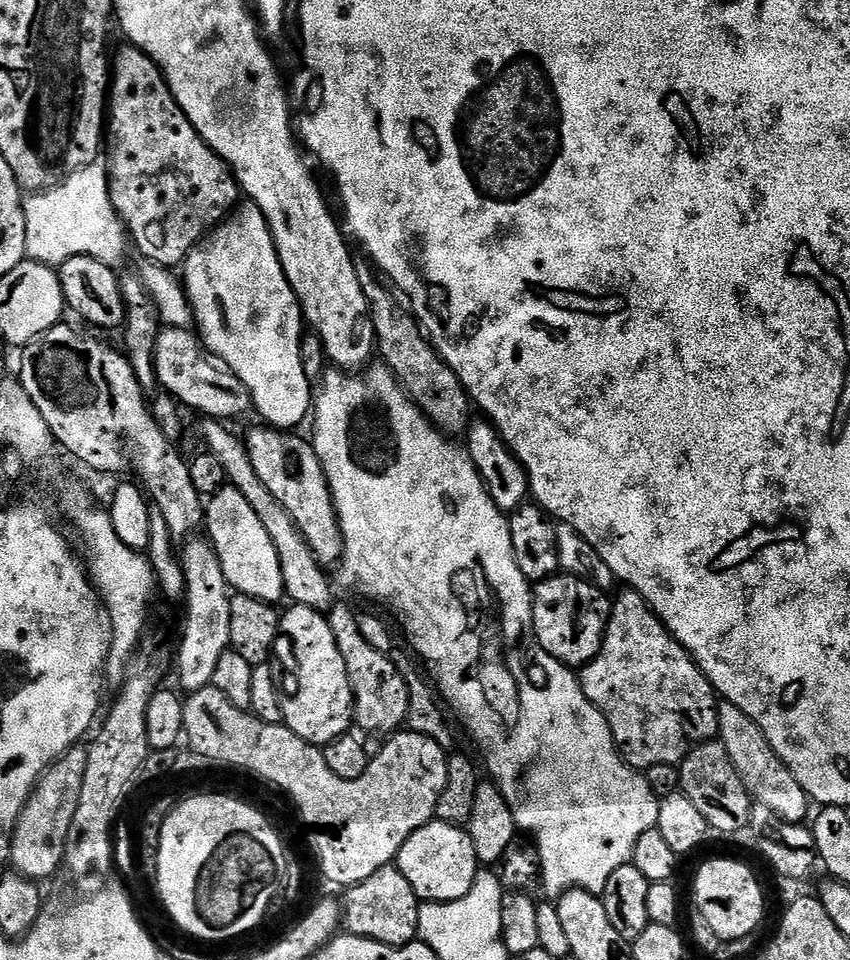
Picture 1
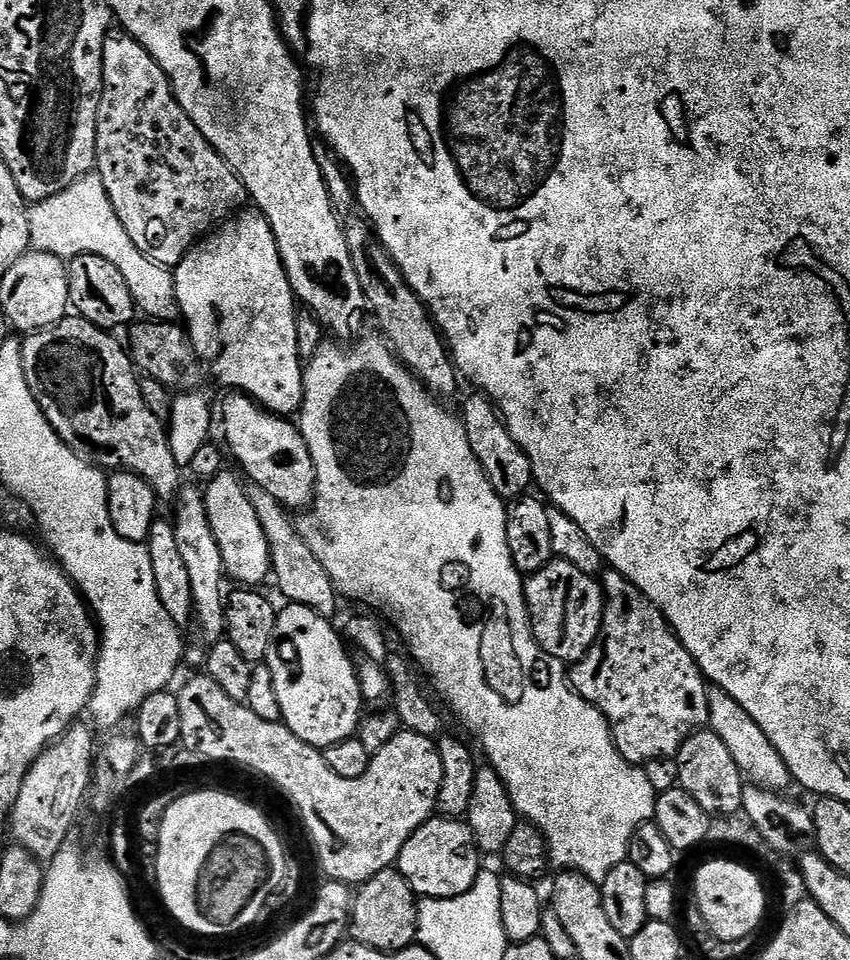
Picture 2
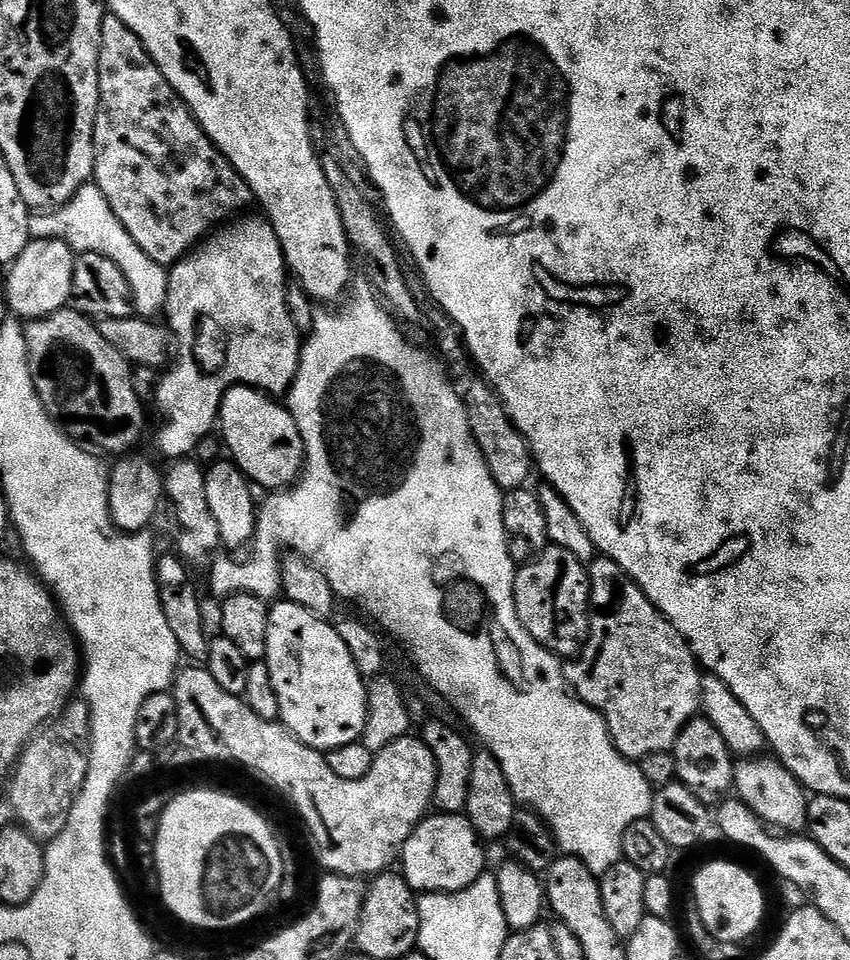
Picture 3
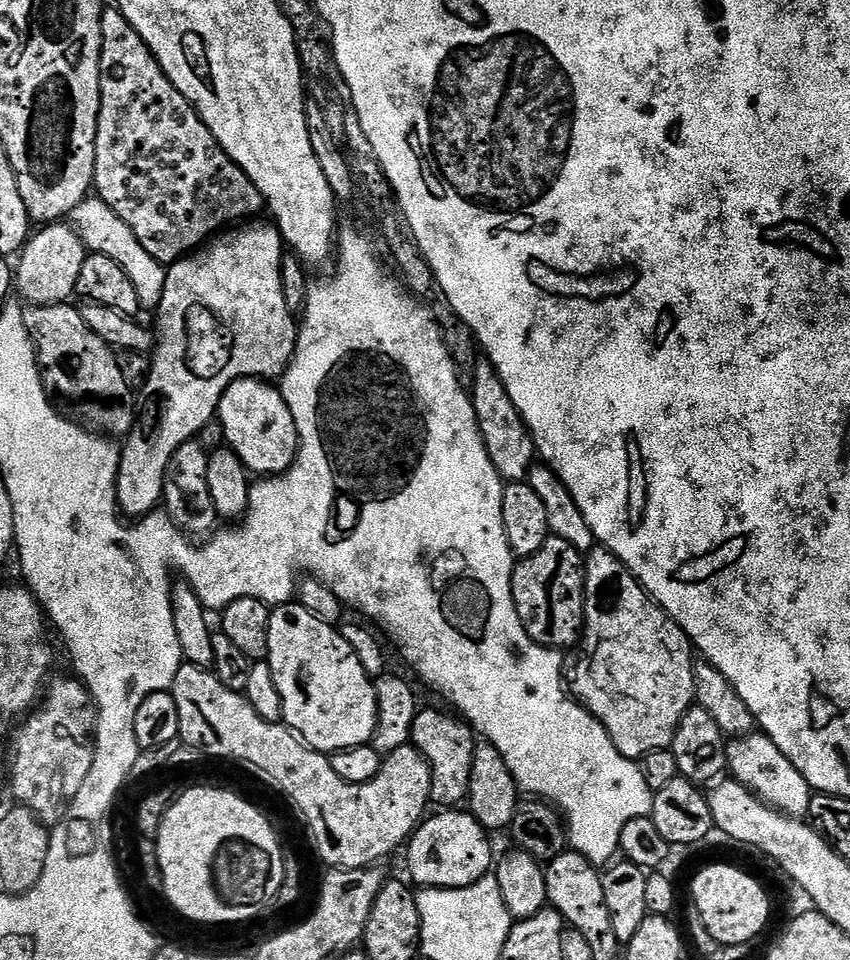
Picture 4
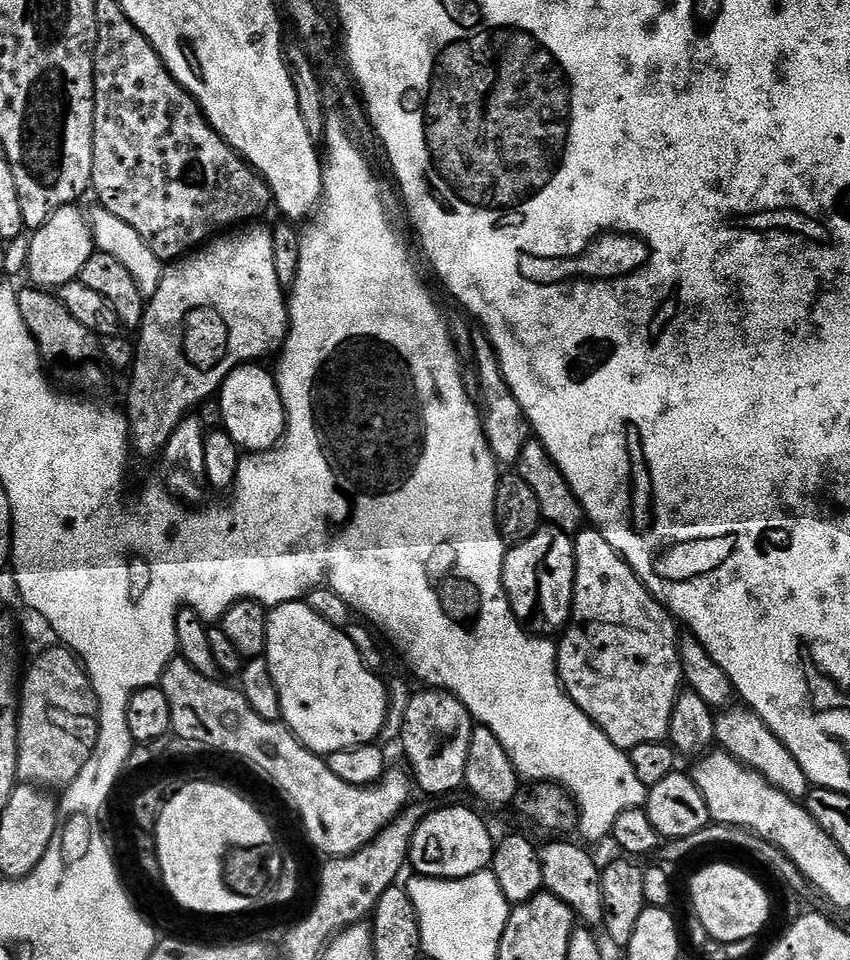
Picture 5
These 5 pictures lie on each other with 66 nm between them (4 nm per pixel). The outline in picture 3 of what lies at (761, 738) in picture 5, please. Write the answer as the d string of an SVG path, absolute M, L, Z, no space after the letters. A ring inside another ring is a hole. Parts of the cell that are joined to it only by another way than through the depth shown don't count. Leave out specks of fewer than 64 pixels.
M757 754L751 758L736 760L734 770L734 792L741 804L746 805L752 813L764 821L769 829L780 834L800 834L808 826L809 793L799 778L780 763L779 759L763 760L763 755Z

